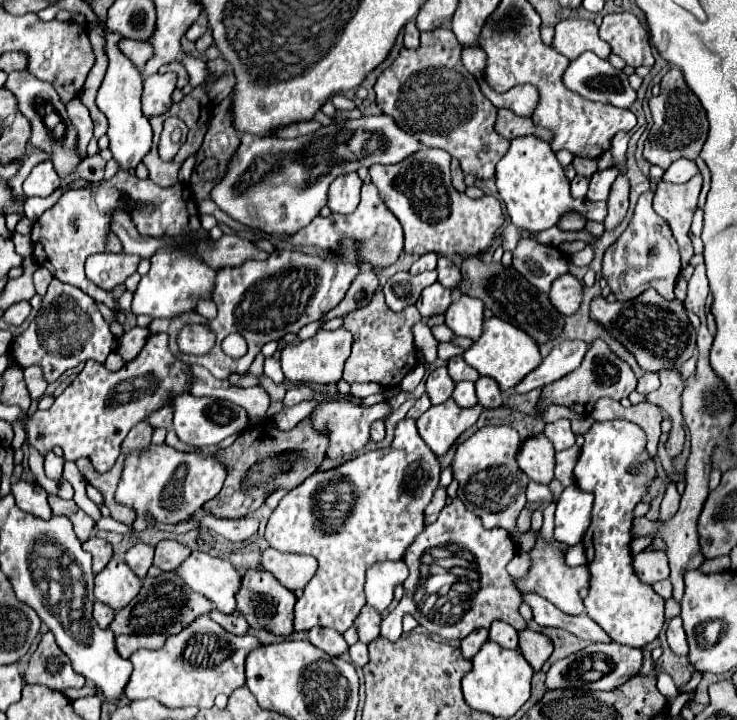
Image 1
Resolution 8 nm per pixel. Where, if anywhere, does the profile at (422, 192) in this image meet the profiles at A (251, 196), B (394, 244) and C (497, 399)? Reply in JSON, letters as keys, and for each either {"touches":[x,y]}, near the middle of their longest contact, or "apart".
{"A":{"touches":[396,162]},"B":{"touches":[390,210]},"C":"apart"}

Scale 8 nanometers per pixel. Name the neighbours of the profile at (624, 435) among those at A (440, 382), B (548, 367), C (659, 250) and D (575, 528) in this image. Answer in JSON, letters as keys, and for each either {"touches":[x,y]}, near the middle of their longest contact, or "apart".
{"A":"apart","B":"apart","C":"apart","D":{"touches":[592,507]}}

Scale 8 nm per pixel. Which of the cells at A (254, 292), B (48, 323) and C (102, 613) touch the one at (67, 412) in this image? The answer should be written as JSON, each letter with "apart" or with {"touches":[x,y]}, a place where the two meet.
{"A":{"touches":[169,347]},"B":{"touches":[95,360]},"C":"apart"}

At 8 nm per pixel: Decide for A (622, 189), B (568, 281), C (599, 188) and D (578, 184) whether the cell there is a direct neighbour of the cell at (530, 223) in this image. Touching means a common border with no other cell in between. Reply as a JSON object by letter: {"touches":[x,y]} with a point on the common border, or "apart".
{"A":{"touches":[607,211]},"B":"apart","C":{"touches":[594,201]},"D":{"touches":[572,194]}}

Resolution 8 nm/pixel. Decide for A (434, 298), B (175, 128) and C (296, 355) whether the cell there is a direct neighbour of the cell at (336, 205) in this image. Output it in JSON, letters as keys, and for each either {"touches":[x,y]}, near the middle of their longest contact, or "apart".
{"A":"apart","B":"apart","C":"apart"}

